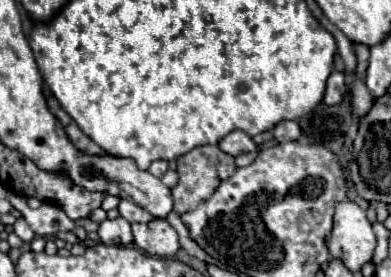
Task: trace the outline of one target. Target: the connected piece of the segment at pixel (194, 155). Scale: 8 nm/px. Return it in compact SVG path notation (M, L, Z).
M198 146L184 156L178 158L178 184L172 188L172 198L174 198L174 212L186 214L194 210L202 200L208 200L218 184L226 178L230 178L236 172L236 162L234 156L222 152L218 146Z

